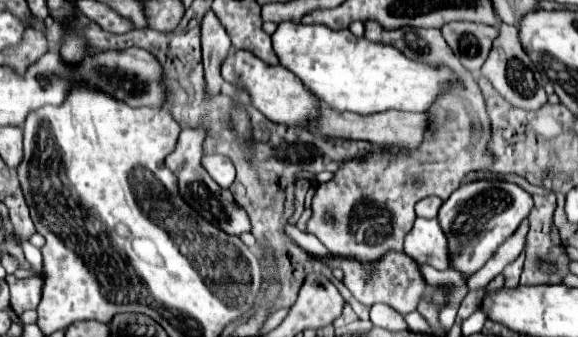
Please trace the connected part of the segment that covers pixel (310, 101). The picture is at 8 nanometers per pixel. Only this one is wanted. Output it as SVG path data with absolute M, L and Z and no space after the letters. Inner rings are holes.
M236 49L224 59L220 73L224 81L228 81L230 85L242 87L242 91L250 97L250 105L256 107L274 123L304 125L312 115L316 115L318 99L300 83L298 77L294 77L282 65L266 65L264 61L254 57L250 51Z

